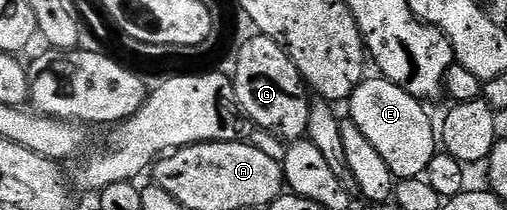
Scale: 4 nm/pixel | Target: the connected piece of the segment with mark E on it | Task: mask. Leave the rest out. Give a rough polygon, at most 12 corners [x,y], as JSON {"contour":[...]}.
{"contour":[[384,77],[350,95],[349,121],[395,179],[436,153],[425,105]]}

